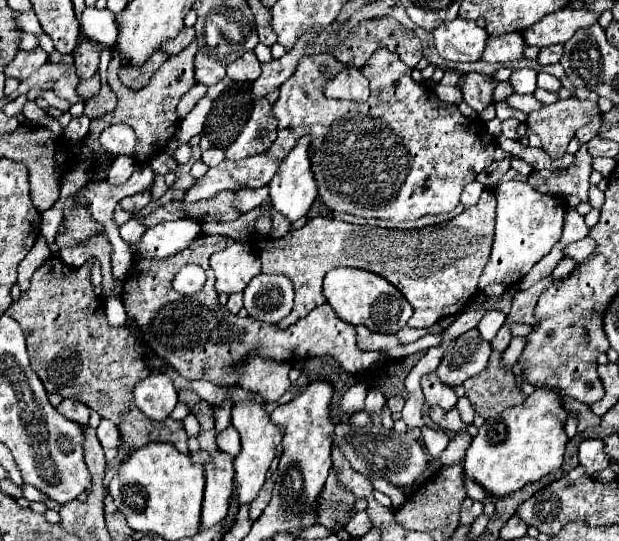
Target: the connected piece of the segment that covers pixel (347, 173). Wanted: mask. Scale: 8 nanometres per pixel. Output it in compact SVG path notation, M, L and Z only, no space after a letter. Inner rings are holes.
M377 49L369 59L367 63L361 67L361 73L369 79L371 83L371 97L365 101L365 103L357 103L357 101L343 101L343 99L327 99L323 89L325 89L325 77L333 77L333 73L339 73L341 69L345 69L343 63L339 63L337 59L329 57L329 55L307 55L299 61L297 65L297 73L293 73L293 77L289 77L283 85L281 85L281 95L279 99L275 101L273 105L273 117L277 117L277 123L279 123L279 131L277 131L277 139L273 141L273 147L269 147L269 151L265 153L259 153L259 155L253 155L253 157L247 157L247 159L241 159L241 161L229 161L225 159L223 163L219 163L217 167L211 167L203 177L195 179L193 185L187 189L185 193L185 203L193 203L193 201L201 201L201 199L211 199L215 197L219 191L225 191L225 189L257 189L257 187L265 187L273 175L275 175L275 169L277 165L281 163L281 157L285 157L285 153L289 153L289 149L293 149L293 145L309 135L313 137L313 145L309 147L309 161L313 165L313 175L317 177L317 191L319 191L319 199L321 203L325 203L331 211L343 211L343 213L349 213L349 215L357 215L357 217L377 217L377 219L391 219L391 221L405 221L405 219L419 219L423 215L437 215L437 213L449 213L451 209L457 207L459 203L459 195L463 191L463 187L473 181L477 177L479 171L483 171L491 161L493 161L493 151L497 147L497 141L495 137L491 137L487 131L481 131L473 119L461 115L461 111L457 109L457 105L451 105L451 103L445 103L445 101L439 101L437 95L433 93L431 87L421 87L417 81L411 79L411 67L407 67L401 57L397 57L397 53L389 51L389 49ZM319 65L325 65L327 67L327 73L321 75L319 73Z

